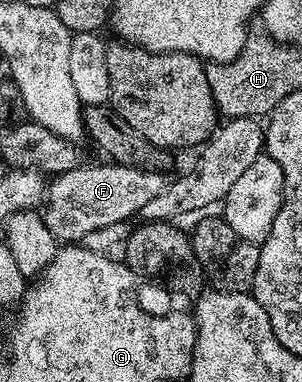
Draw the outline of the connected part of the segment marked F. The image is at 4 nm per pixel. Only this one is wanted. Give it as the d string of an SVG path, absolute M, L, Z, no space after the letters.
M81 163L73 171L65 171L50 178L45 189L45 210L42 214L43 221L49 227L49 231L59 243L82 242L89 231L101 231L101 227L113 227L113 223L122 221L130 222L149 203L149 199L157 199L165 188L164 174L156 173L150 169L137 169L133 165L87 165Z

